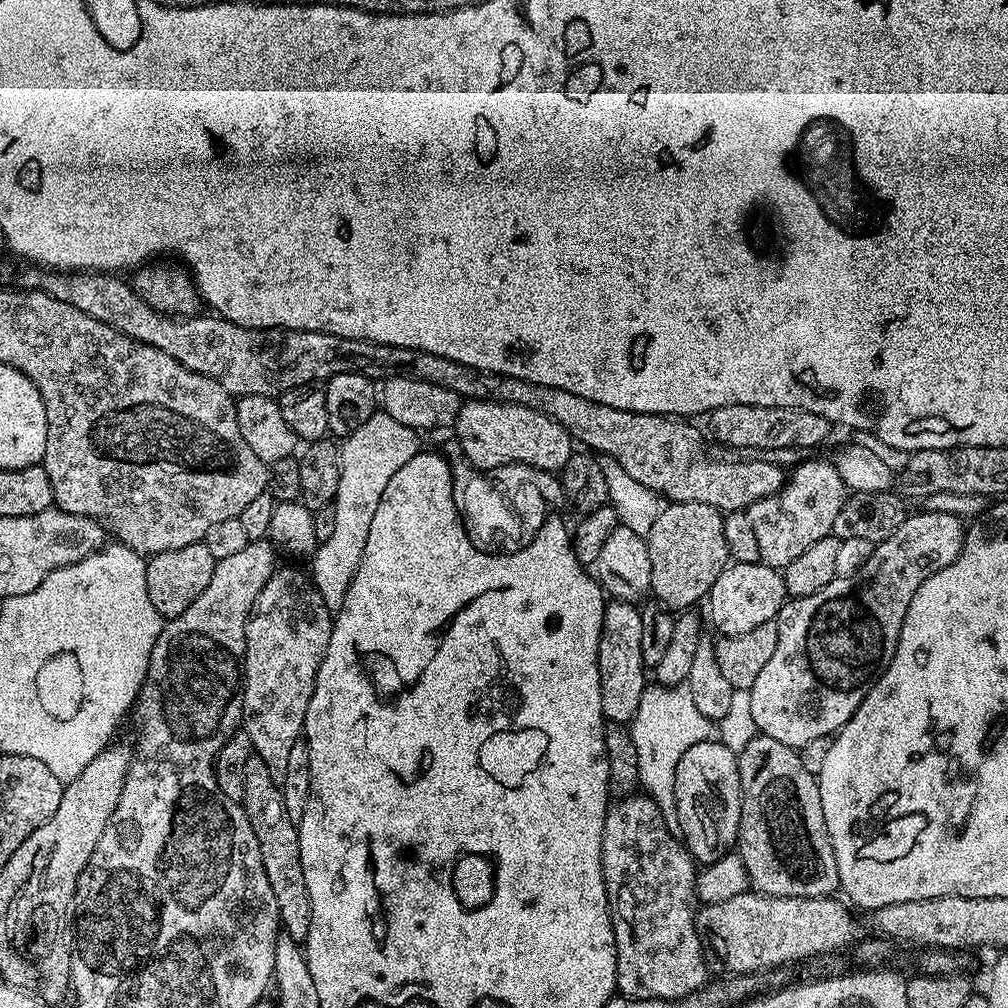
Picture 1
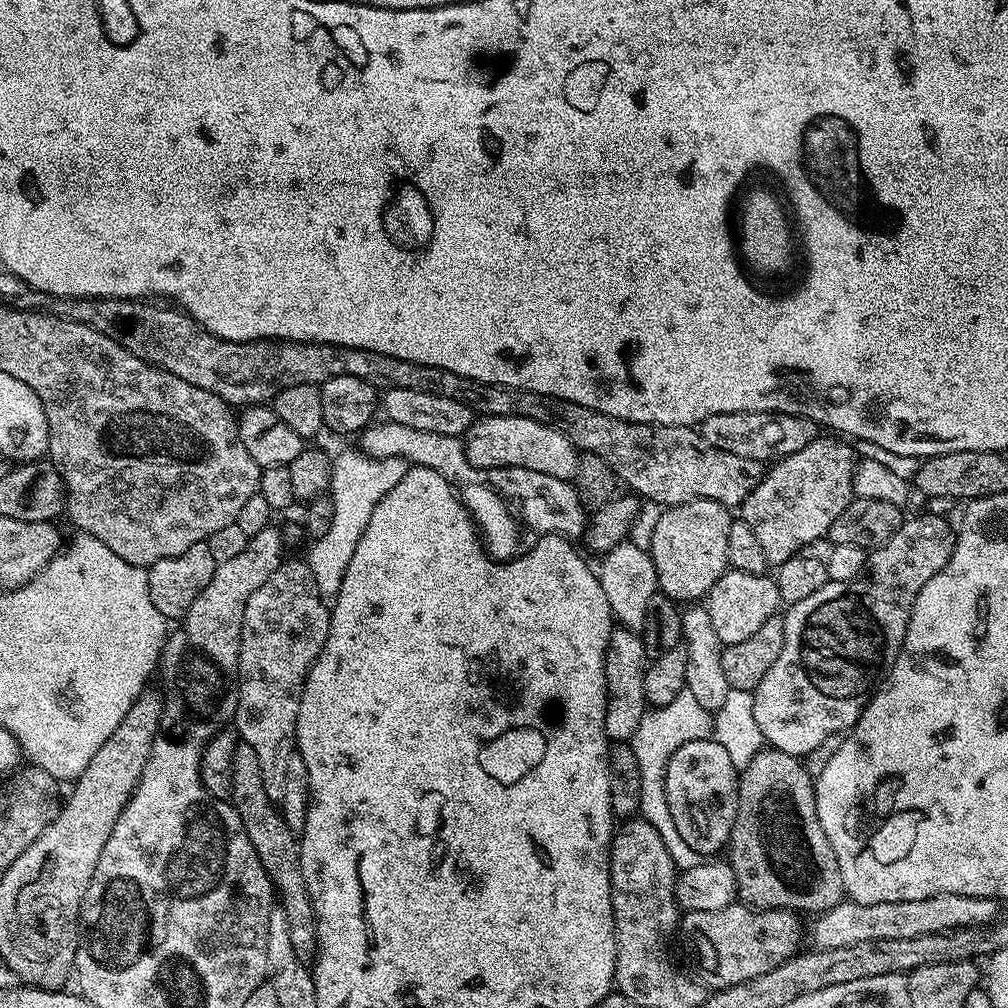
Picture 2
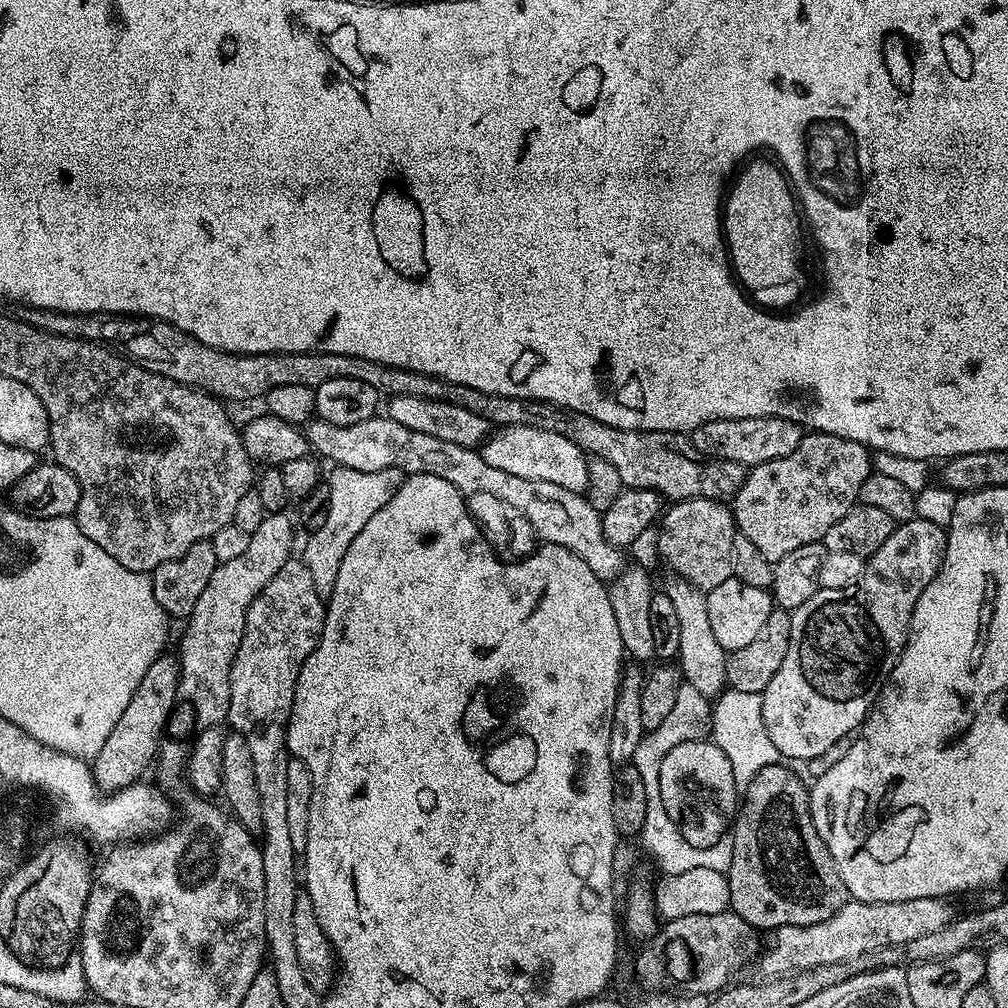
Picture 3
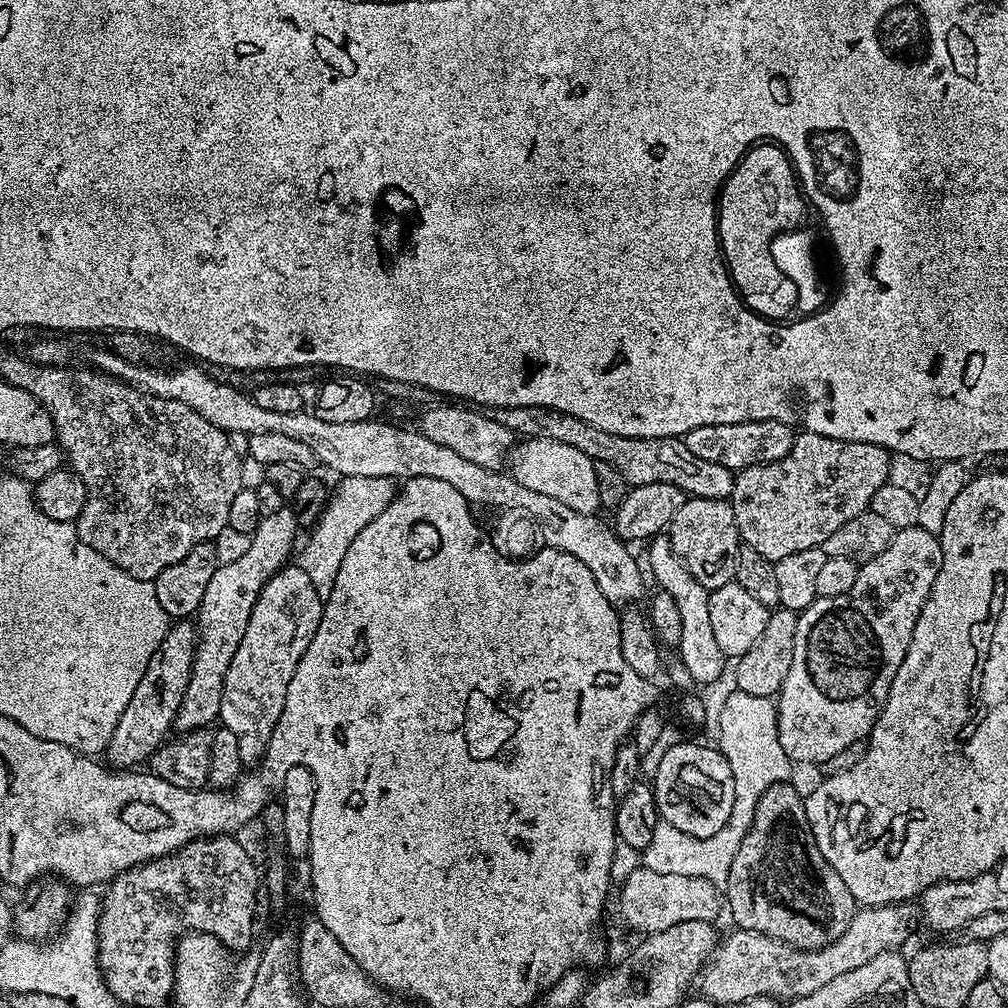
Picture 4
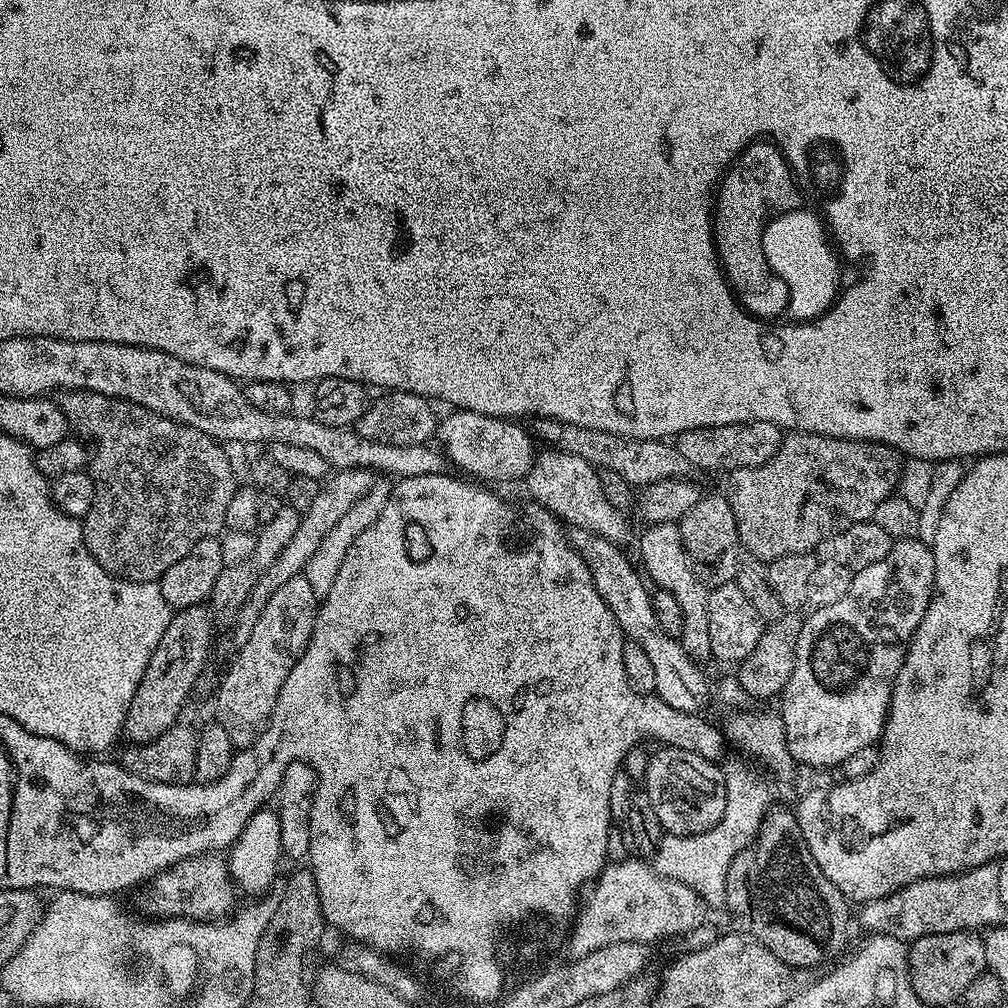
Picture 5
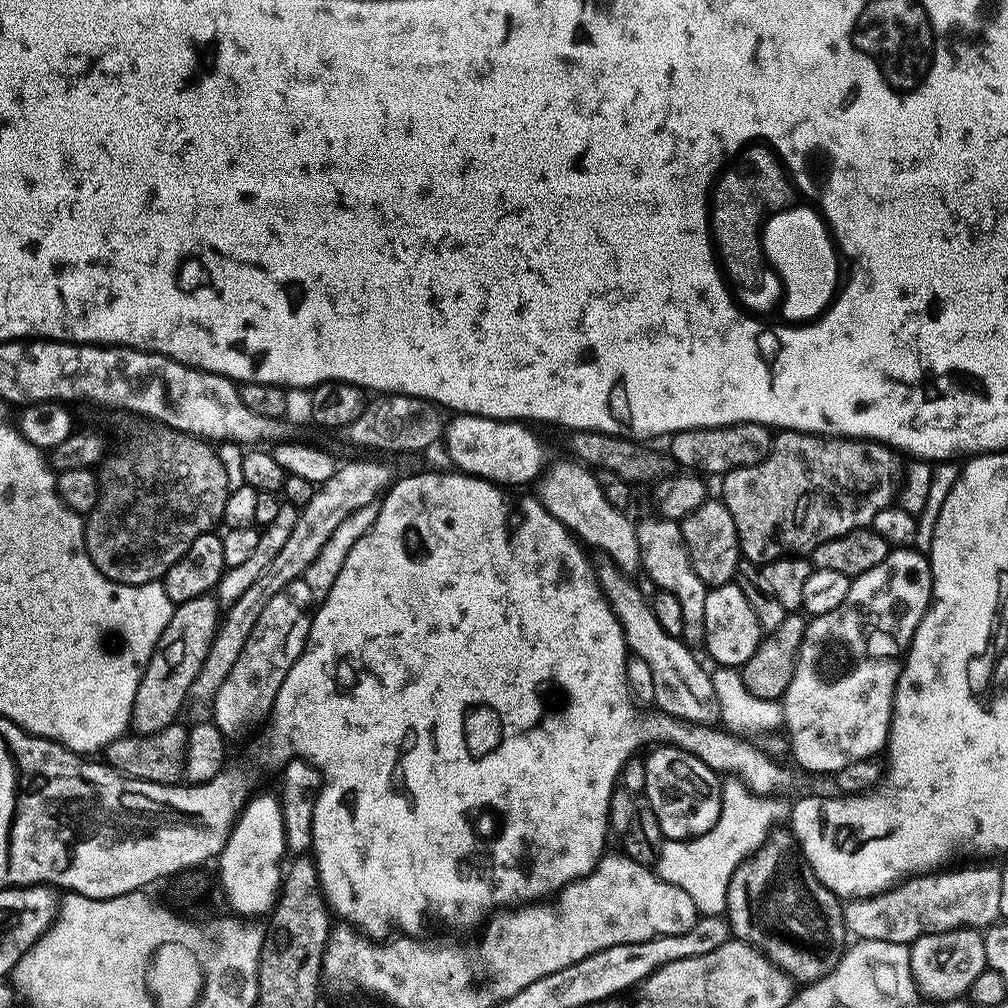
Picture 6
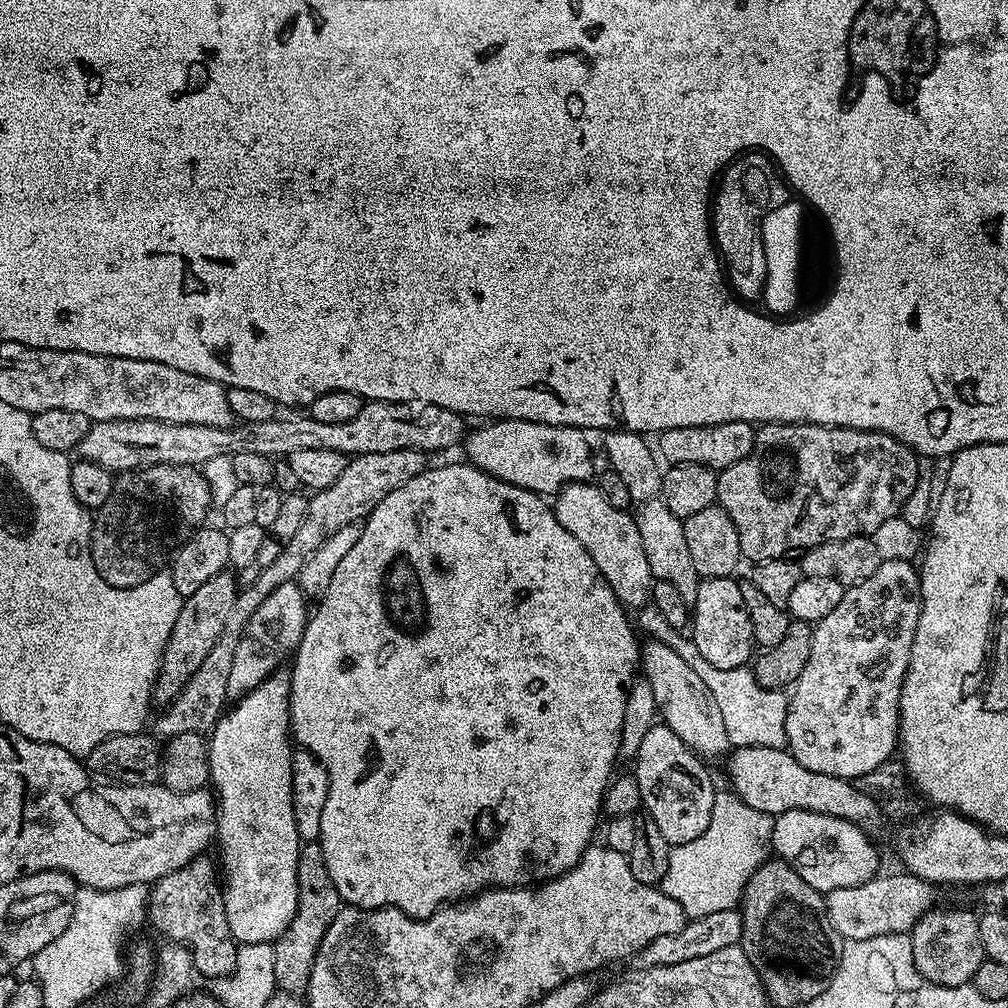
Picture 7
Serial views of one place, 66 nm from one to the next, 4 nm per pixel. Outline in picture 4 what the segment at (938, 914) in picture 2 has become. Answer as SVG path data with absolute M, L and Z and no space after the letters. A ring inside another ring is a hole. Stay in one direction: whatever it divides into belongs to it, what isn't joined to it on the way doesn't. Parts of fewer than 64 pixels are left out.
M912 902L864 906L856 911L837 940L824 948L809 949L792 948L754 930L732 930L725 940L723 937L717 943L712 955L701 966L694 984L700 987L699 995L716 1006L735 1006L738 1002L759 996L795 998L814 994L814 990L822 990L826 982L834 982L834 978L850 974L850 970L858 970L858 966L870 962L870 958L903 949L915 920L918 920L918 908Z

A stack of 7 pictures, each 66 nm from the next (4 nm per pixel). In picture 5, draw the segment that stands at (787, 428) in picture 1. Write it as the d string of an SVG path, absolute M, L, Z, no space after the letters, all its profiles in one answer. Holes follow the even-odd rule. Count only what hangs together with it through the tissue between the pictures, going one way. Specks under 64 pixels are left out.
M747 420L744 424L715 424L686 430L675 437L676 449L692 464L693 469L727 474L739 468L757 468L780 452L782 429L774 422Z

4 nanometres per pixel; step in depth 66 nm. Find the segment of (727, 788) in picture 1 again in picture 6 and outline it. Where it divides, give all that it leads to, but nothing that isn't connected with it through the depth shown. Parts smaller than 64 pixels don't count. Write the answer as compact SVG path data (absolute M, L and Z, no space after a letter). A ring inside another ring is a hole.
M656 746L649 752L652 753L644 756L646 780L642 796L654 810L665 841L691 842L694 837L709 832L718 822L721 777L697 756L680 748Z

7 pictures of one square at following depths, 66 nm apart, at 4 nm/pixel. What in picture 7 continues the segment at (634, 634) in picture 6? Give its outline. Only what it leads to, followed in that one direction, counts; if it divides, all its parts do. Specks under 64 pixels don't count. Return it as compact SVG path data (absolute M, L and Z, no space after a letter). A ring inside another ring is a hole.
M652 638L640 650L642 676L654 690L654 702L659 719L668 725L684 745L701 758L708 756L727 757L730 752L726 726L722 723L722 710L714 702L714 694L706 690L706 682L694 674L689 664L668 644Z

